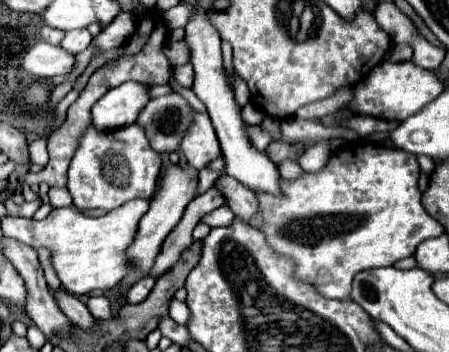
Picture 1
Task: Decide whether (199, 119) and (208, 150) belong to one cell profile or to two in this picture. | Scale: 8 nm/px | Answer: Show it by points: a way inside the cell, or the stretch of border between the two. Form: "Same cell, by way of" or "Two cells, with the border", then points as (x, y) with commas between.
Same cell, by way of (208, 135)

